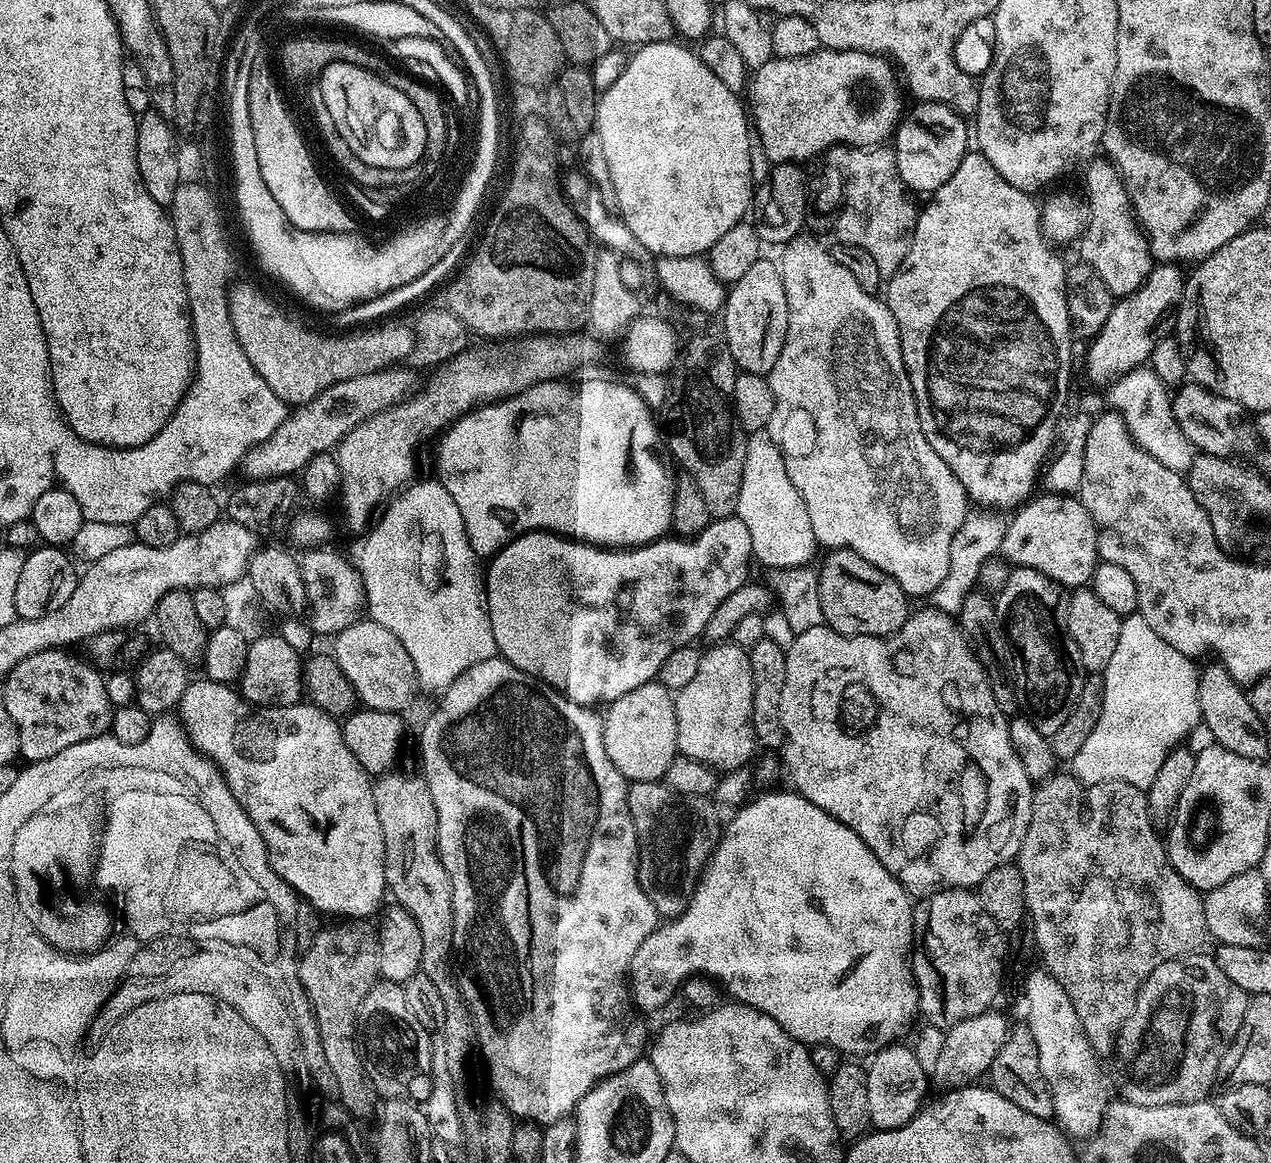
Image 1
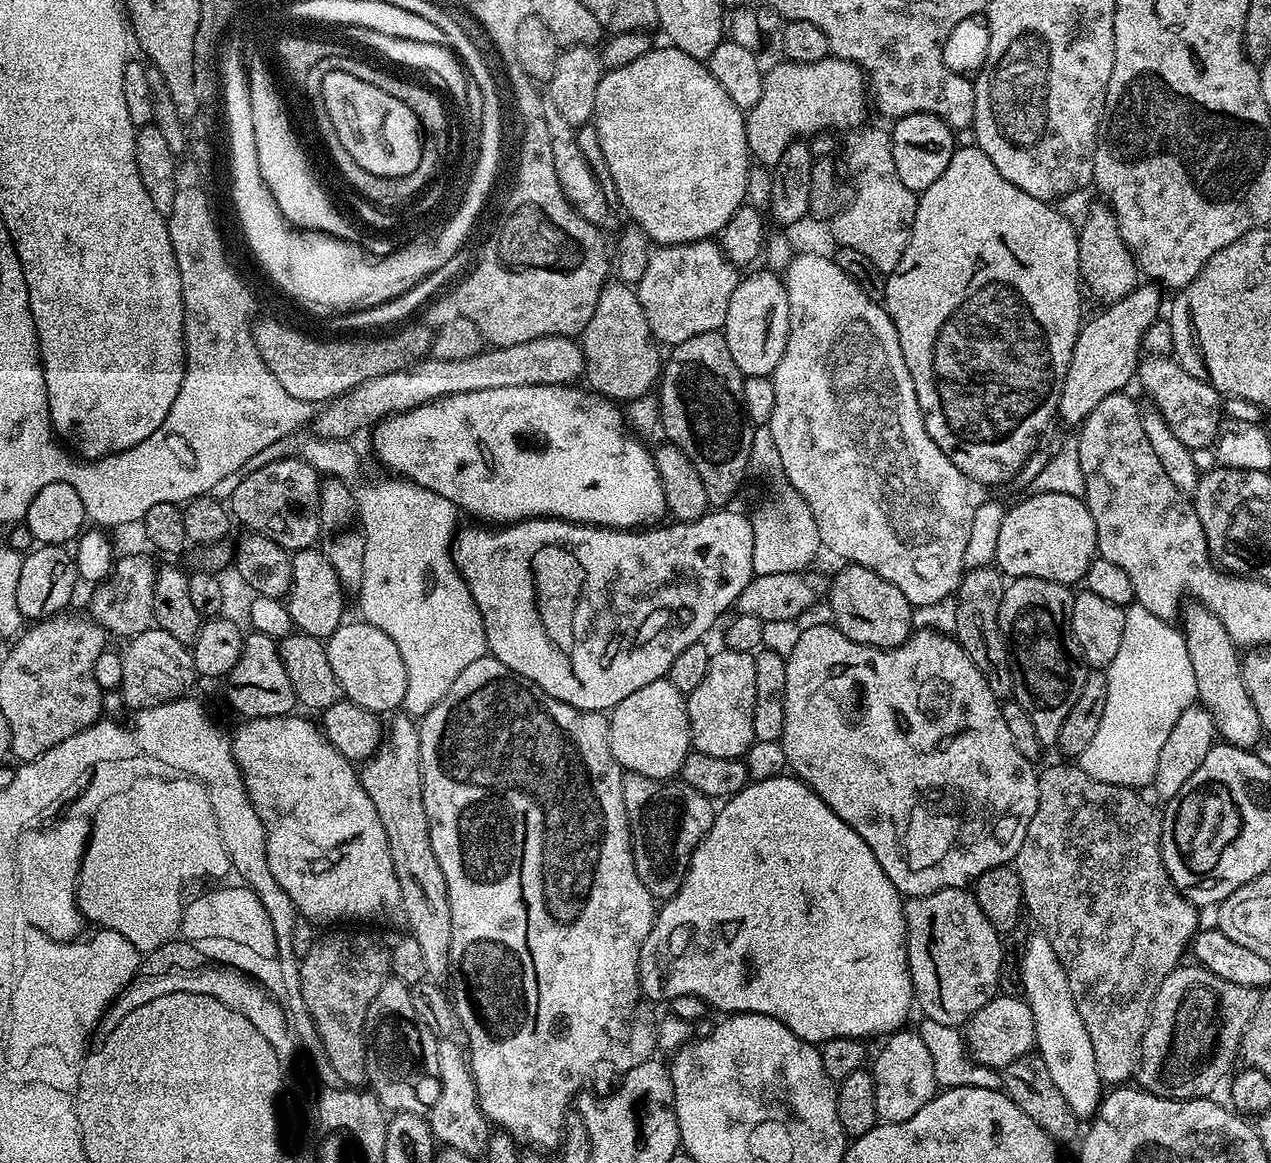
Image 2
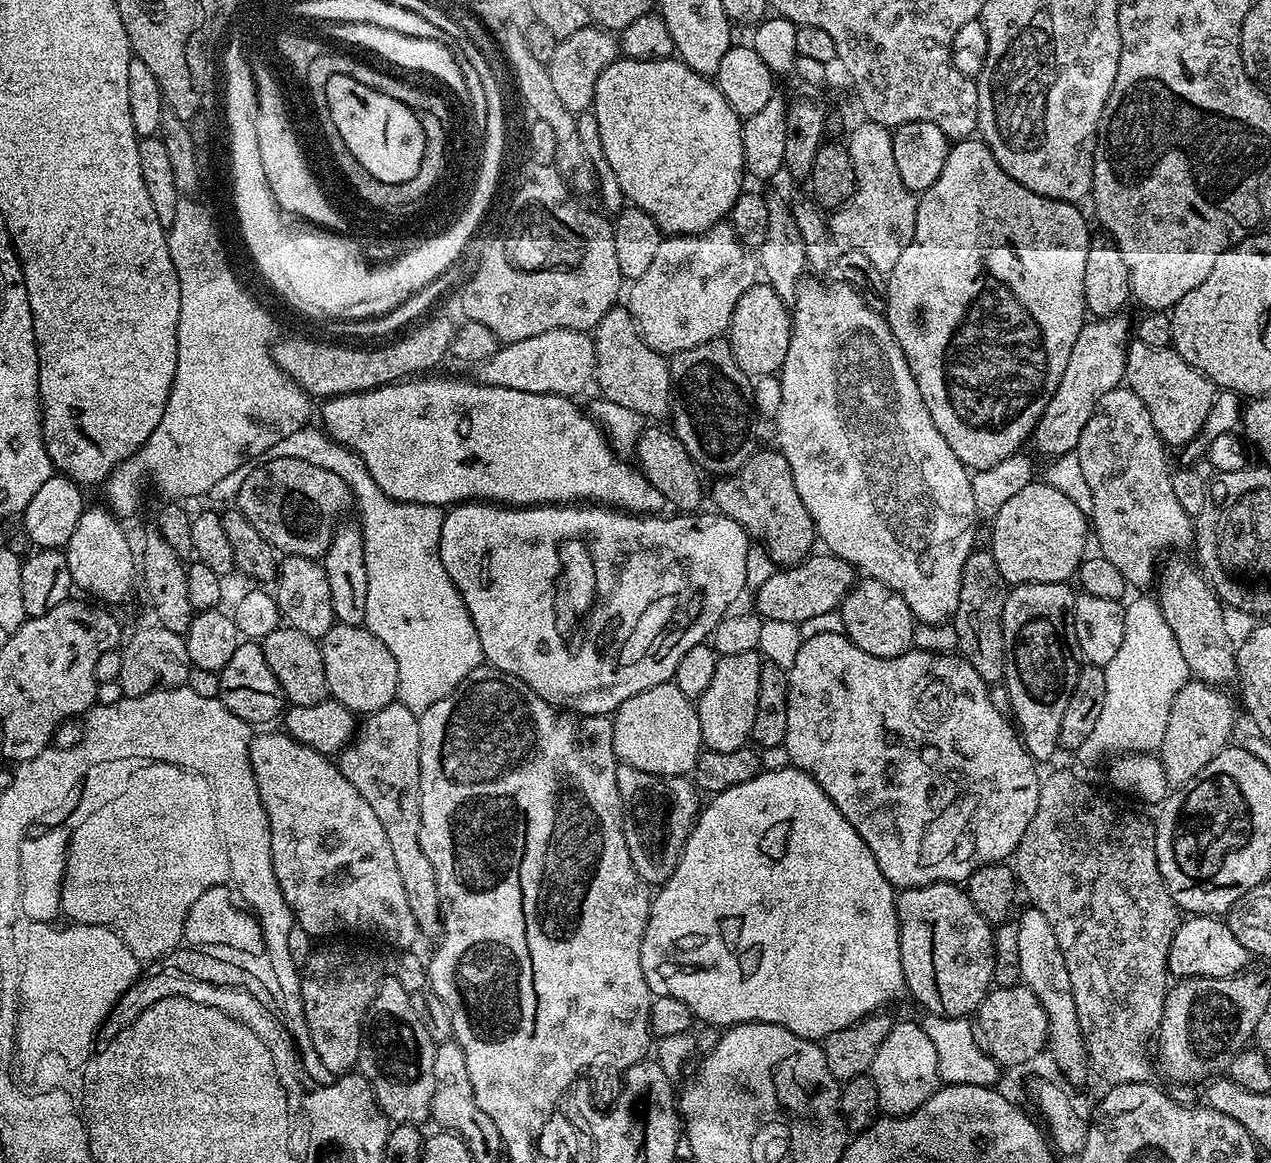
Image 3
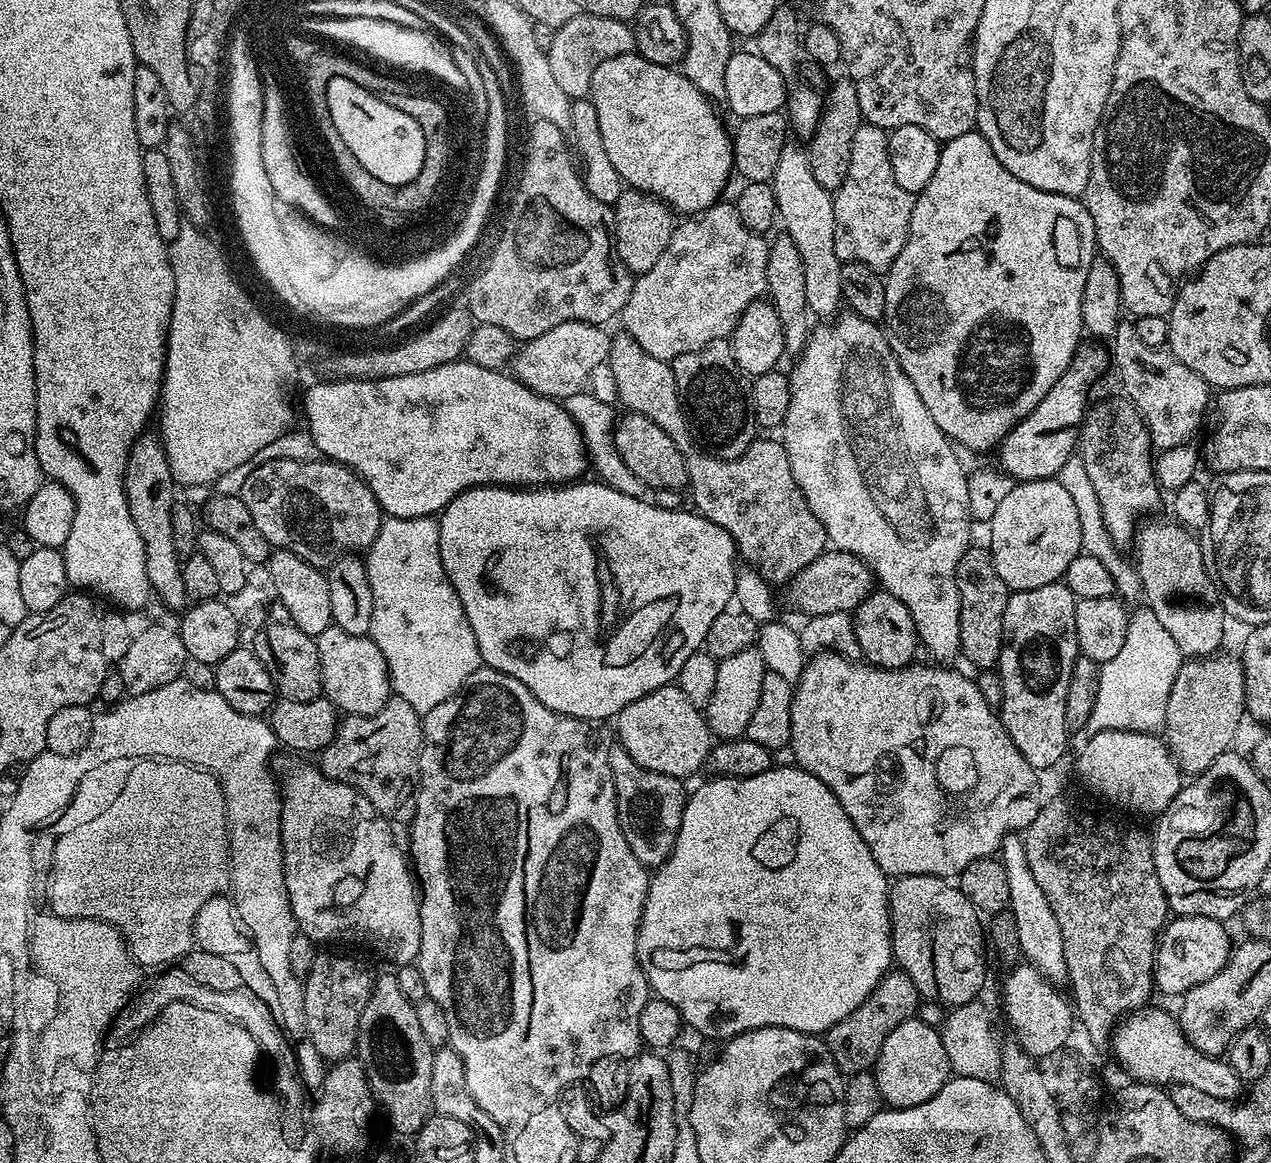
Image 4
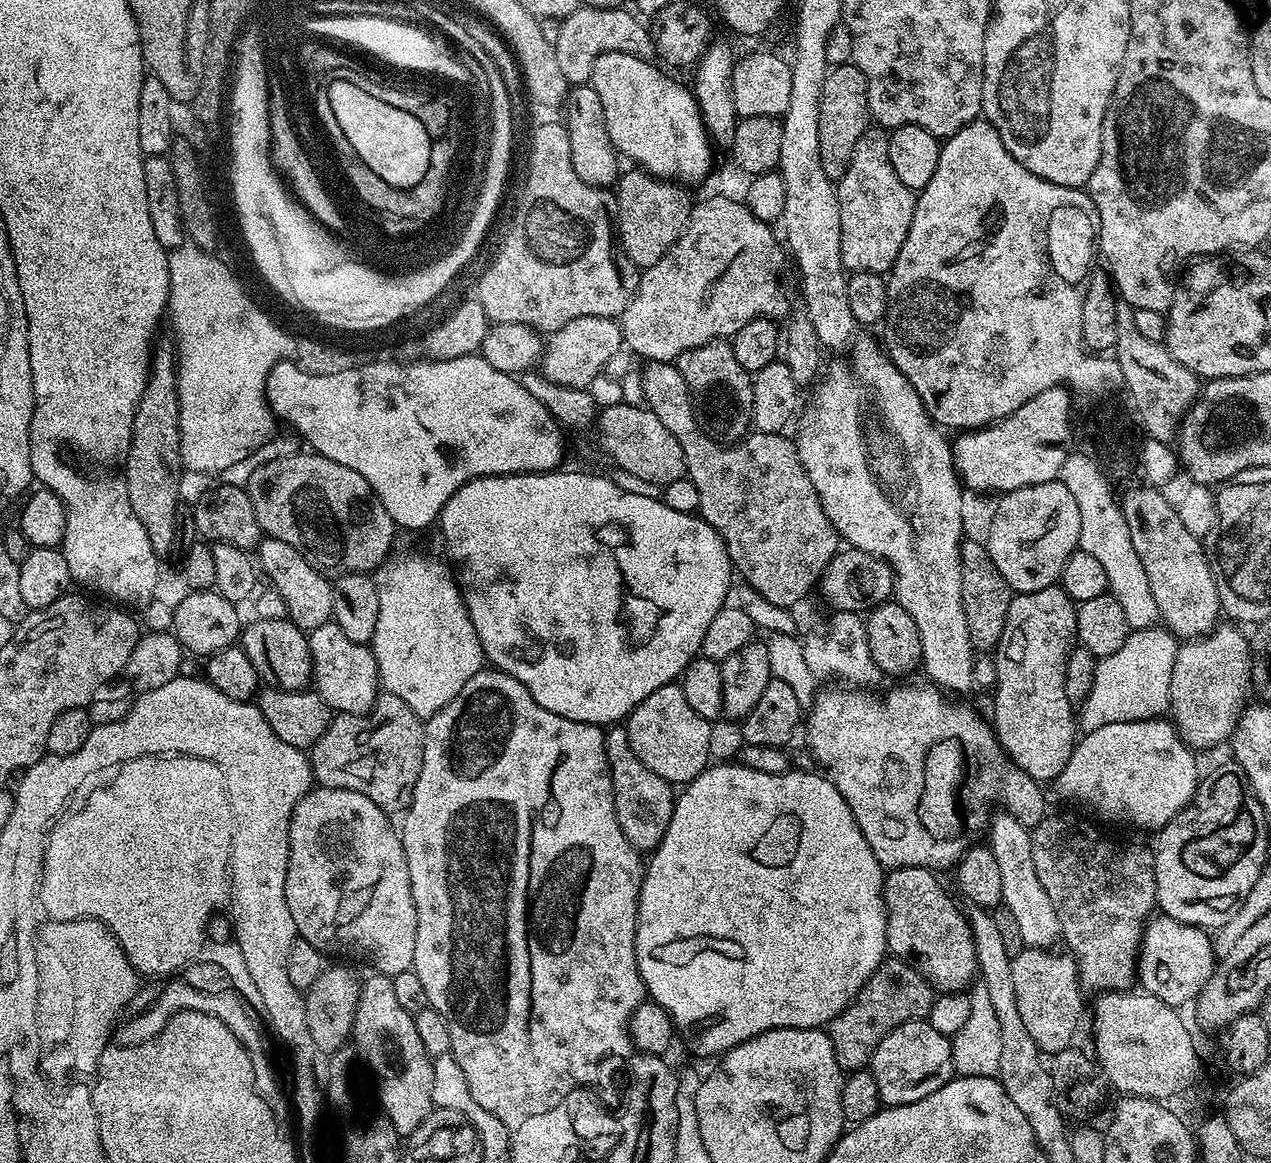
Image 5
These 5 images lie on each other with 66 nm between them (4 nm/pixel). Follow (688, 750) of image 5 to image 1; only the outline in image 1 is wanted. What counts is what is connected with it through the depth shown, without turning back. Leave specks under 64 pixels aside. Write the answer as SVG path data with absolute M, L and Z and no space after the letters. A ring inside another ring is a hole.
M653 682L622 694L622 698L611 701L603 713L604 741L610 762L629 782L638 780L663 781L668 774L670 762L678 754L678 722L676 701L664 684Z

